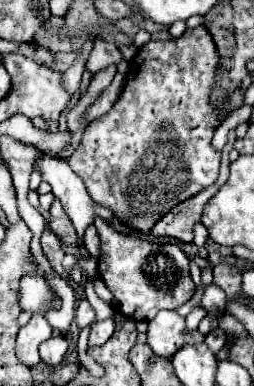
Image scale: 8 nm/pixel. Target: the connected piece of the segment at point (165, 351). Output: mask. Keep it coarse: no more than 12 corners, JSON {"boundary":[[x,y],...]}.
{"boundary":[[161,310],[147,322],[147,344],[171,358],[185,342],[201,342],[187,332],[185,318]]}

